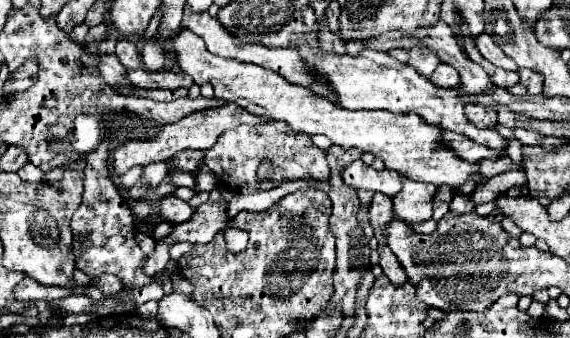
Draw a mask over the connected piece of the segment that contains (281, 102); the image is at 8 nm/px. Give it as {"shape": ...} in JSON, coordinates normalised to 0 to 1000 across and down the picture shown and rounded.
{"shape":[[[333,92],[309,104],[302,115],[302,133],[309,145],[316,204],[330,216],[347,251],[372,246],[379,293],[389,293],[396,305],[414,305],[418,317],[428,317],[446,340],[463,340],[484,358],[498,358],[519,393],[537,393],[537,399],[565,393],[586,429],[649,447],[677,482],[677,500],[698,506],[702,518],[712,518],[726,536],[747,536],[765,553],[782,541],[796,559],[807,559],[821,536],[832,536],[835,553],[856,536],[853,524],[842,518],[839,482],[821,482],[807,470],[789,435],[779,435],[779,423],[772,423],[772,399],[779,393],[775,376],[744,364],[737,340],[723,340],[723,334],[695,340],[684,328],[614,328],[614,322],[589,317],[575,293],[540,269],[537,257],[505,246],[481,210],[449,198],[442,186],[425,186],[414,175],[393,175],[372,163],[358,139],[358,121],[347,104],[337,104]]]}

